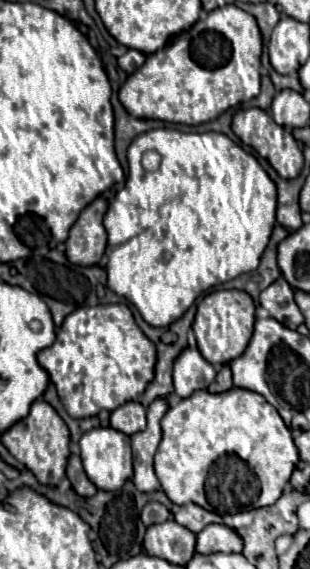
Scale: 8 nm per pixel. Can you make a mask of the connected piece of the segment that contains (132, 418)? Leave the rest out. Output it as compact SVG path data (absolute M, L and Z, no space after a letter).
M126 402L112 410L110 426L132 436L146 428L146 408L140 402Z

